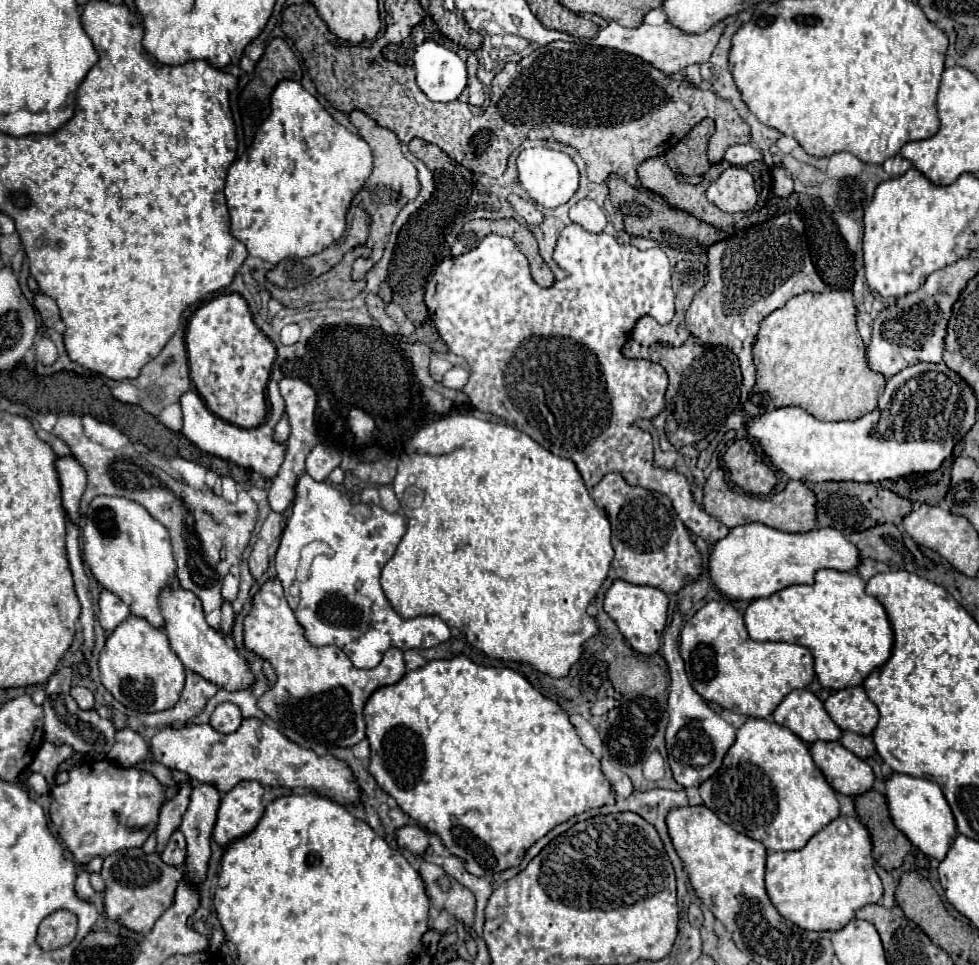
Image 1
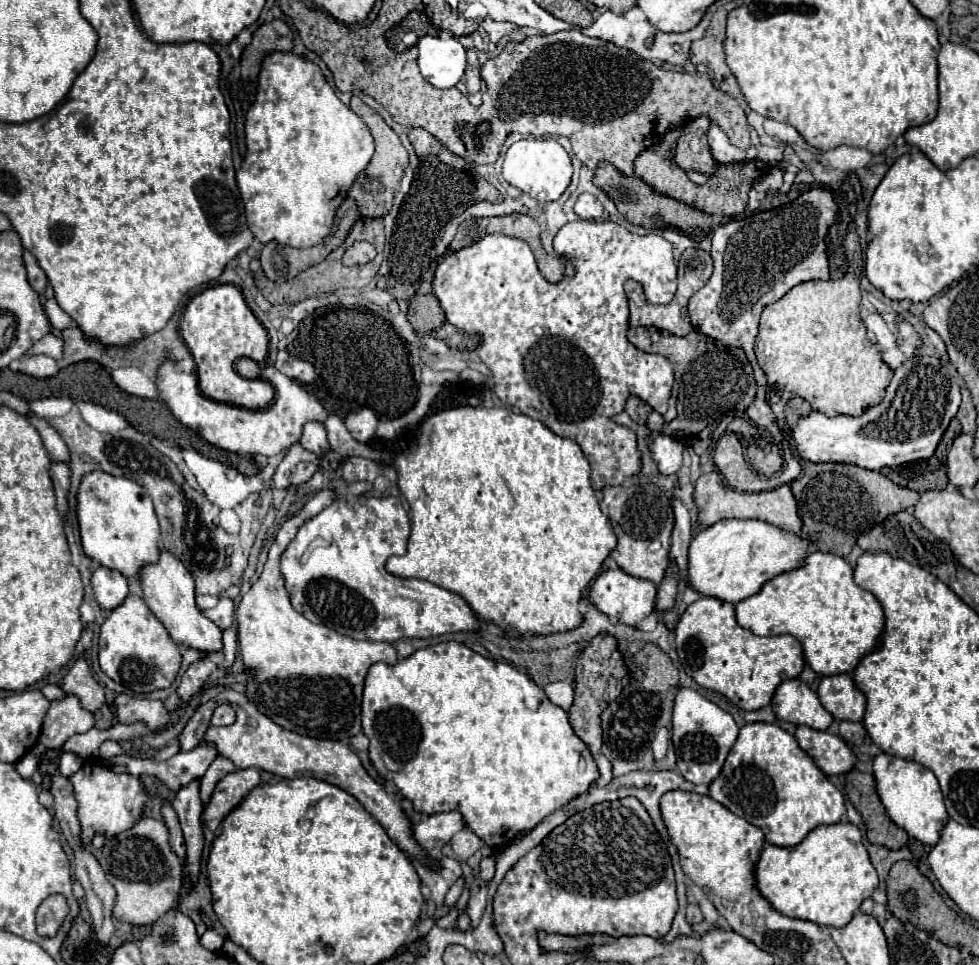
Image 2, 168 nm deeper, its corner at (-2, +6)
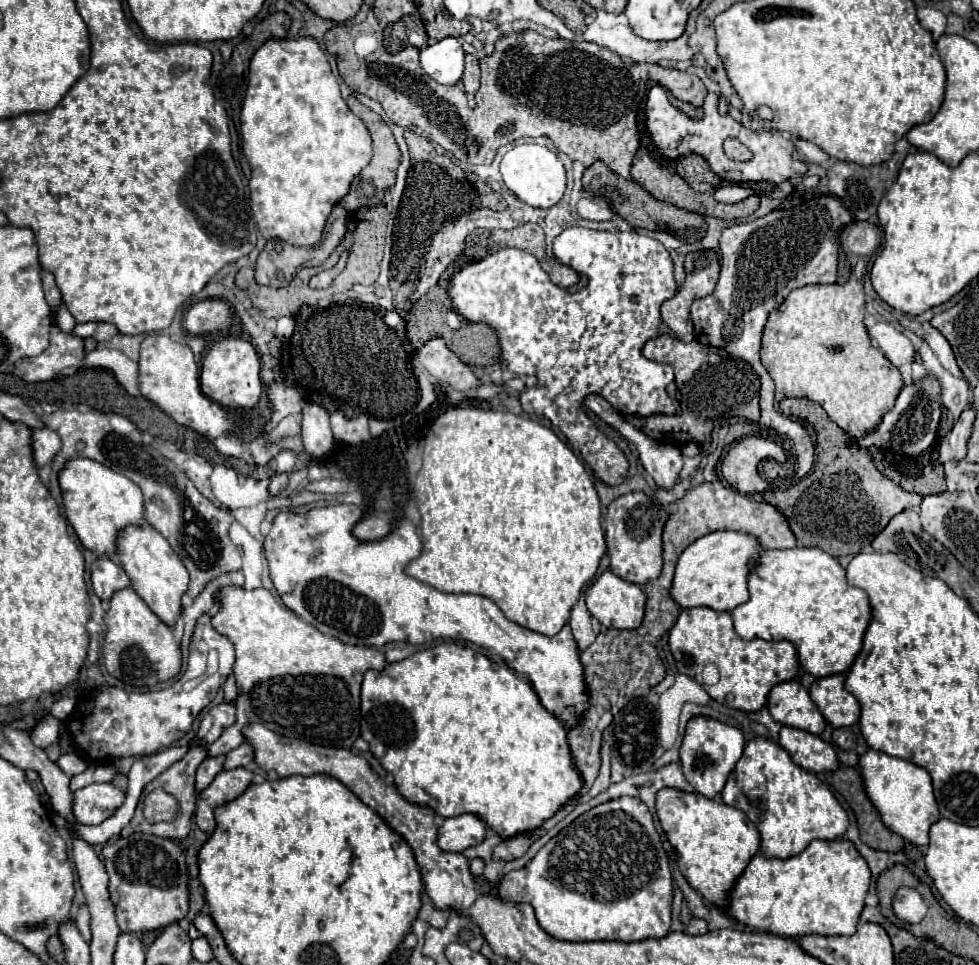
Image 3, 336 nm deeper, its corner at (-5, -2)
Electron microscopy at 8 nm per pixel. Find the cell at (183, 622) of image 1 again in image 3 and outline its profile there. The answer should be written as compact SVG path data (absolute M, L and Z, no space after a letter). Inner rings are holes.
M128 526L126 530L120 532L118 536L118 552L116 556L120 558L120 564L124 572L128 574L134 592L148 604L148 608L170 628L174 628L176 620L182 614L182 604L180 598L188 590L188 570L184 562L178 558L178 554L170 548L166 538L158 534L152 526Z

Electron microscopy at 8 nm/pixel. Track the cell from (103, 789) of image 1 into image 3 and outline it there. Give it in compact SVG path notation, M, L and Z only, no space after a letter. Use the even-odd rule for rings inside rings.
M88 784L74 792L74 816L78 824L102 824L124 802L126 794L112 784Z

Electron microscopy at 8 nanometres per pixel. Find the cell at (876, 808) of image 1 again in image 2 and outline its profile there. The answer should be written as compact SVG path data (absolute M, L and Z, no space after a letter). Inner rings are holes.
M853 768L845 774L845 792L867 826L867 840L877 846L899 850L907 844L907 832L895 826L885 814L875 790L875 778Z

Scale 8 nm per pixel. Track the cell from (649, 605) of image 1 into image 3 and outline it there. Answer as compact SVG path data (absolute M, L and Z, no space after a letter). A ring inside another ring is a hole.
M604 572L586 590L584 600L588 612L606 628L636 630L644 620L644 590L612 572Z

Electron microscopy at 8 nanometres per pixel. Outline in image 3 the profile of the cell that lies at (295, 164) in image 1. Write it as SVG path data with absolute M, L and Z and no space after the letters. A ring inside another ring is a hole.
M312 38L268 40L250 60L248 92L240 114L242 152L250 162L250 208L266 240L280 238L296 248L312 248L322 240L322 230L332 208L348 194L352 180L372 160L372 138L364 122L350 112L340 96L330 64Z

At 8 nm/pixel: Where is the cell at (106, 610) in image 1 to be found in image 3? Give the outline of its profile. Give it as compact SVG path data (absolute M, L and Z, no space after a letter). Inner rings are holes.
M100 558L92 564L92 586L100 600L110 600L114 592L130 586L126 572L112 558Z

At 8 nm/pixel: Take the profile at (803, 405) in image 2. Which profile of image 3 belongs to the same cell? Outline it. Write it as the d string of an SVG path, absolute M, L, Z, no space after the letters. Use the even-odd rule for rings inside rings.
M786 398L780 402L780 410L786 416L796 416L806 420L816 430L816 460L814 468L806 478L788 490L754 494L750 498L766 500L774 504L788 520L798 546L822 548L834 558L854 556L864 550L884 526L902 510L916 510L922 496L902 490L898 484L888 480L872 464L866 450L850 446L848 434L840 430L820 404L808 398Z

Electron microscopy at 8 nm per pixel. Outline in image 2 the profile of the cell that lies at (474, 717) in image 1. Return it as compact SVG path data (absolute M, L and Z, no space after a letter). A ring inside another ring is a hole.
M441 642L441 644L435 644L435 646L415 650L411 656L399 660L393 666L383 664L383 662L373 664L367 672L367 678L365 678L361 718L363 718L363 734L371 740L369 758L371 758L373 766L381 774L385 774L389 780L395 782L397 790L407 800L413 802L415 810L423 812L423 814L451 812L451 810L461 812L465 816L467 828L471 828L479 838L483 838L489 848L497 848L497 846L505 848L505 846L513 844L517 838L531 832L545 816L553 814L555 810L563 808L567 802L577 798L579 794L587 792L593 786L593 782L599 778L599 770L597 770L597 764L595 764L591 752L575 736L575 732L569 724L569 716L563 708L549 702L545 692L529 676L525 676L523 672L519 672L511 664L485 658L485 656L473 652L471 648L467 648L461 642Z

